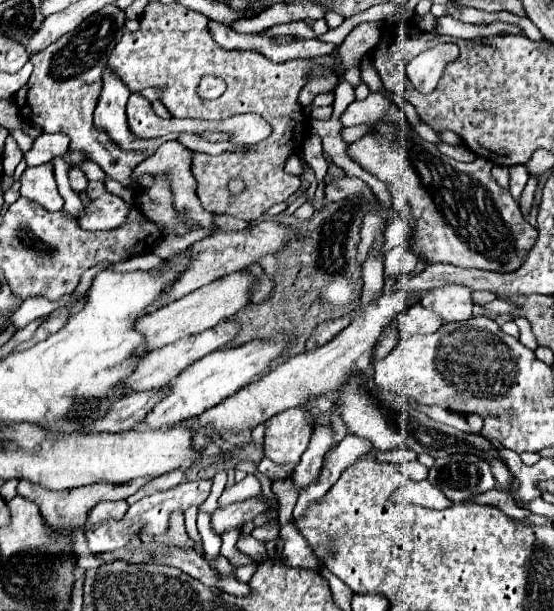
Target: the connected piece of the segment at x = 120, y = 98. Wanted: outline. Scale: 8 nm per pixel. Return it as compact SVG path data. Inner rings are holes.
M106 67L106 71L102 73L102 95L98 97L98 107L94 111L94 123L96 127L102 127L116 145L120 145L122 149L156 149L160 147L164 141L176 140L176 139L166 139L164 137L152 138L152 139L138 139L132 135L132 131L128 129L128 123L126 123L126 101L130 97L130 89L126 87L126 83L122 83L122 79L118 79L114 75L114 71L110 71Z

